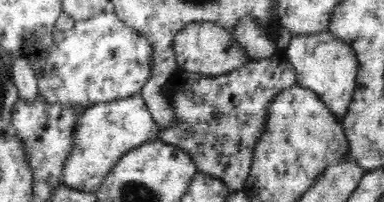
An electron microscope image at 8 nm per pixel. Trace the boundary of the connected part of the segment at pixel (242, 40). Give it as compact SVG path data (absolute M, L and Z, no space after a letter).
M253 18L240 21L235 31L236 41L245 48L250 61L268 60L279 52L276 41L259 28Z

